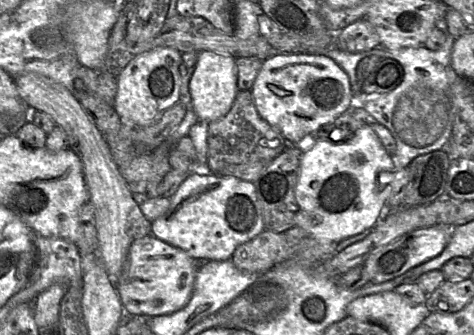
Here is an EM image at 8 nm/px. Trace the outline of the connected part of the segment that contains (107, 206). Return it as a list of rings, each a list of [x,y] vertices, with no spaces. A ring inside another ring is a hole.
[[[32,73],[19,76],[17,85],[21,97],[29,107],[46,112],[65,131],[69,147],[81,158],[89,202],[95,208],[97,257],[111,279],[116,282],[131,245],[136,240],[152,235],[152,222],[141,210],[142,201],[137,201],[129,189],[112,156],[108,141],[93,117],[69,89],[52,79]]]

